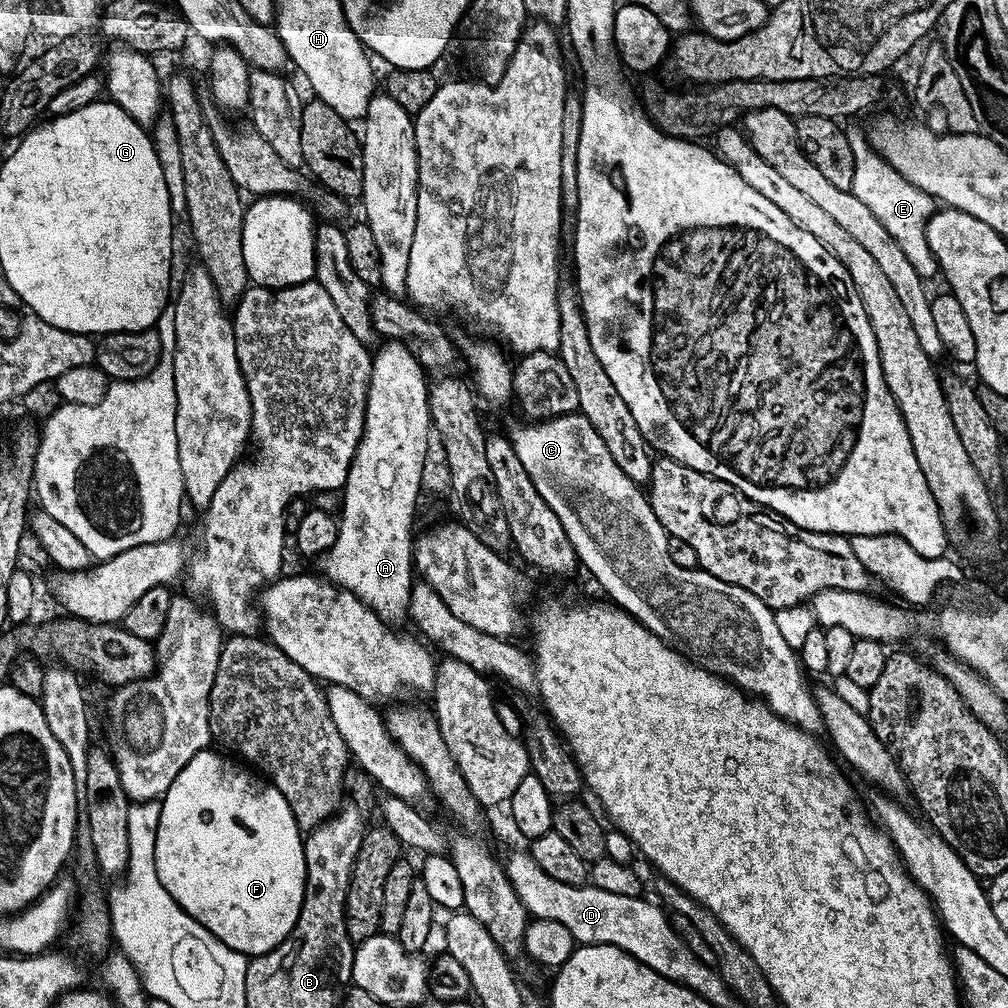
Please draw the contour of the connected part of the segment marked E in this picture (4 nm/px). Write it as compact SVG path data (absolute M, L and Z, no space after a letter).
M849 127L847 134L850 150L854 150L854 182L851 192L858 198L858 202L869 208L874 218L878 218L878 222L882 222L882 226L886 226L886 230L890 230L894 242L902 246L906 258L910 258L920 277L929 278L928 276L937 275L936 260L932 257L924 233L928 219L934 211L932 197L918 190L918 186L906 182L906 178L902 178L902 174L898 174L894 166L887 164L877 154L863 131L859 132L858 129Z

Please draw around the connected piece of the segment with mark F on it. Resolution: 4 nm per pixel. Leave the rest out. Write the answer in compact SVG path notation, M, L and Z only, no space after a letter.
M205 750L194 754L194 758L190 758L190 762L186 762L186 766L180 771L178 778L174 778L174 782L163 794L160 805L160 821L156 831L158 878L162 882L162 886L166 886L170 898L174 898L174 902L178 902L180 909L186 914L190 914L190 918L194 918L196 923L202 925L206 930L210 930L210 934L214 934L214 938L223 942L231 952L241 952L245 958L261 956L277 948L292 933L298 922L298 914L302 910L304 887L306 886L304 836L302 835L302 829L296 825L296 819L286 802L286 798L282 798L282 794L273 784L269 784L263 779L260 779L261 781L252 780L253 773L251 771L248 771L249 773L243 772L239 768L241 765L235 759L229 758L219 751L216 751L217 753L212 751Z

